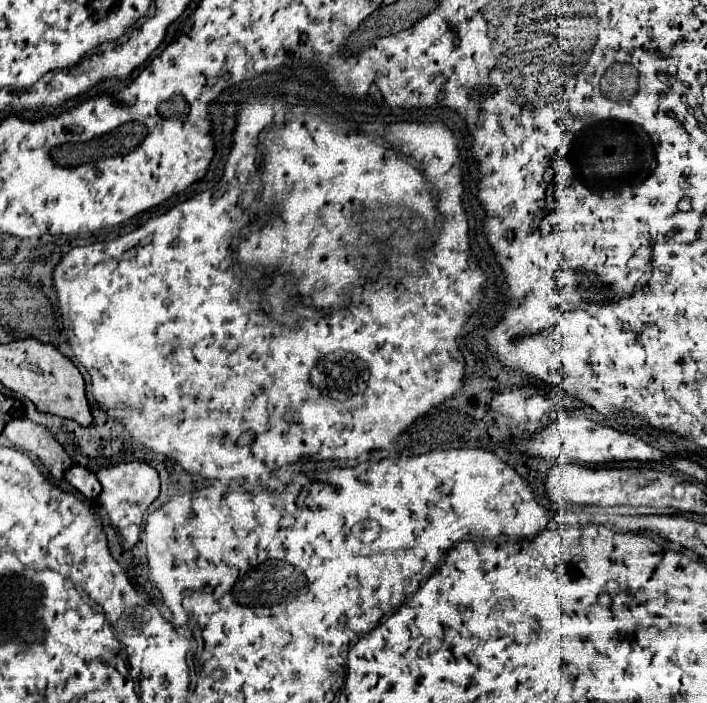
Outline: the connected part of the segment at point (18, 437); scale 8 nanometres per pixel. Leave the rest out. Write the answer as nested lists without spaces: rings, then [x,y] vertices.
[[[16,418],[8,422],[4,436],[20,450],[36,454],[44,462],[44,466],[50,468],[50,474],[56,480],[60,480],[64,476],[64,470],[72,464],[70,456],[64,452],[58,440],[44,426],[28,418]]]

